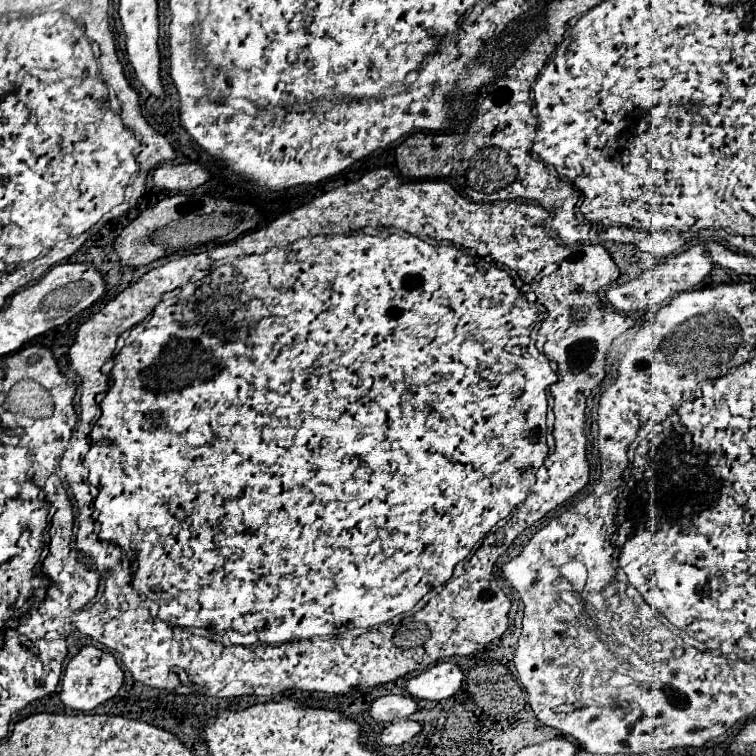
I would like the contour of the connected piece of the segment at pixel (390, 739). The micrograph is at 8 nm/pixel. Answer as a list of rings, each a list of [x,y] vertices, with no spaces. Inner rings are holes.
[[[409,718],[405,720],[397,720],[393,724],[389,724],[383,734],[379,736],[379,744],[387,744],[387,746],[399,746],[409,742],[413,736],[417,736],[421,732],[421,724],[413,722]]]

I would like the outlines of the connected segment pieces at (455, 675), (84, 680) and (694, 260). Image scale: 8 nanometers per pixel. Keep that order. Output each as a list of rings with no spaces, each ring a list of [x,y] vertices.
[[[439,662],[407,682],[407,692],[417,700],[451,698],[463,684],[463,670],[455,662]]]
[[[83,646],[81,652],[65,668],[63,688],[59,696],[65,706],[73,710],[81,710],[81,712],[91,712],[101,702],[111,700],[119,692],[121,686],[123,686],[123,670],[115,662],[115,656],[95,646]]]
[[[697,244],[697,246],[689,248],[687,252],[681,252],[681,254],[677,254],[677,256],[671,256],[671,260],[667,260],[667,262],[663,262],[663,264],[657,264],[657,266],[651,268],[651,270],[645,270],[639,278],[629,280],[627,284],[611,286],[611,288],[607,290],[607,300],[609,300],[617,310],[621,310],[621,312],[643,310],[643,308],[661,304],[661,302],[665,302],[667,298],[677,296],[679,292],[693,290],[697,284],[701,284],[701,282],[707,278],[707,274],[711,272],[711,268],[713,268],[713,262],[711,262],[711,256],[707,256],[705,244]]]

